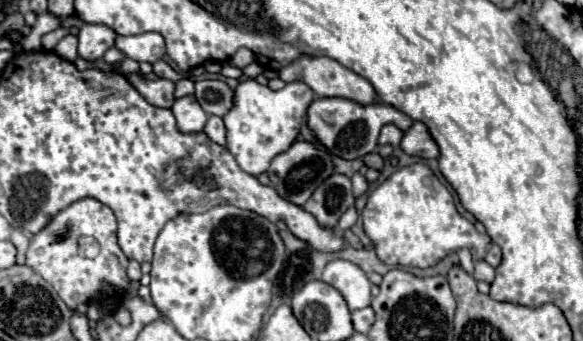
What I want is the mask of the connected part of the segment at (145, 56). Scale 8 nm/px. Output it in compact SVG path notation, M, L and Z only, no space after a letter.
M140 33L140 35L130 35L122 37L118 35L114 41L116 49L120 49L126 57L142 63L156 63L166 55L166 45L164 37L160 33Z

